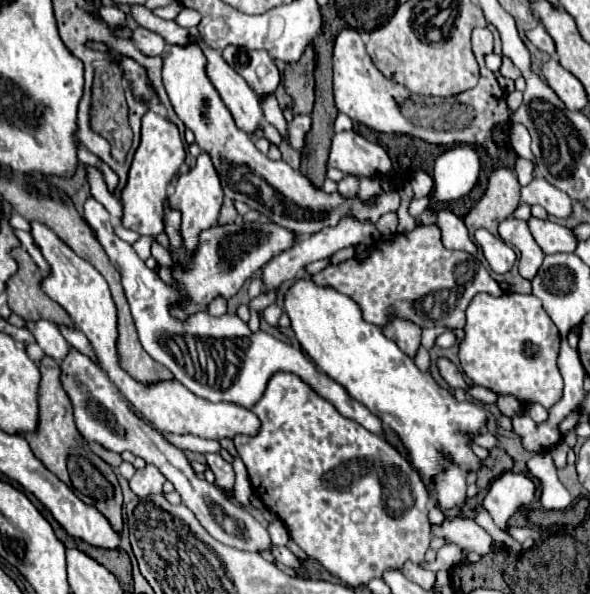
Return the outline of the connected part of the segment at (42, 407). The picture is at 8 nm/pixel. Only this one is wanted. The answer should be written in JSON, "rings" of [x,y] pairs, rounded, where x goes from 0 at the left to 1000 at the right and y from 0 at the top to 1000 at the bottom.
{"rings":[[[76,598],[66,611],[63,611],[66,625],[69,625],[69,641],[66,641],[66,712],[63,722],[46,729],[46,742],[56,753],[56,763],[90,793],[97,796],[97,803],[103,806],[122,825],[117,796],[114,796],[115,769],[122,764],[124,756],[131,753],[131,739],[134,727],[127,717],[124,689],[120,678],[110,665],[110,658],[103,655],[100,645],[100,611],[93,604],[86,604],[83,598]]]}

